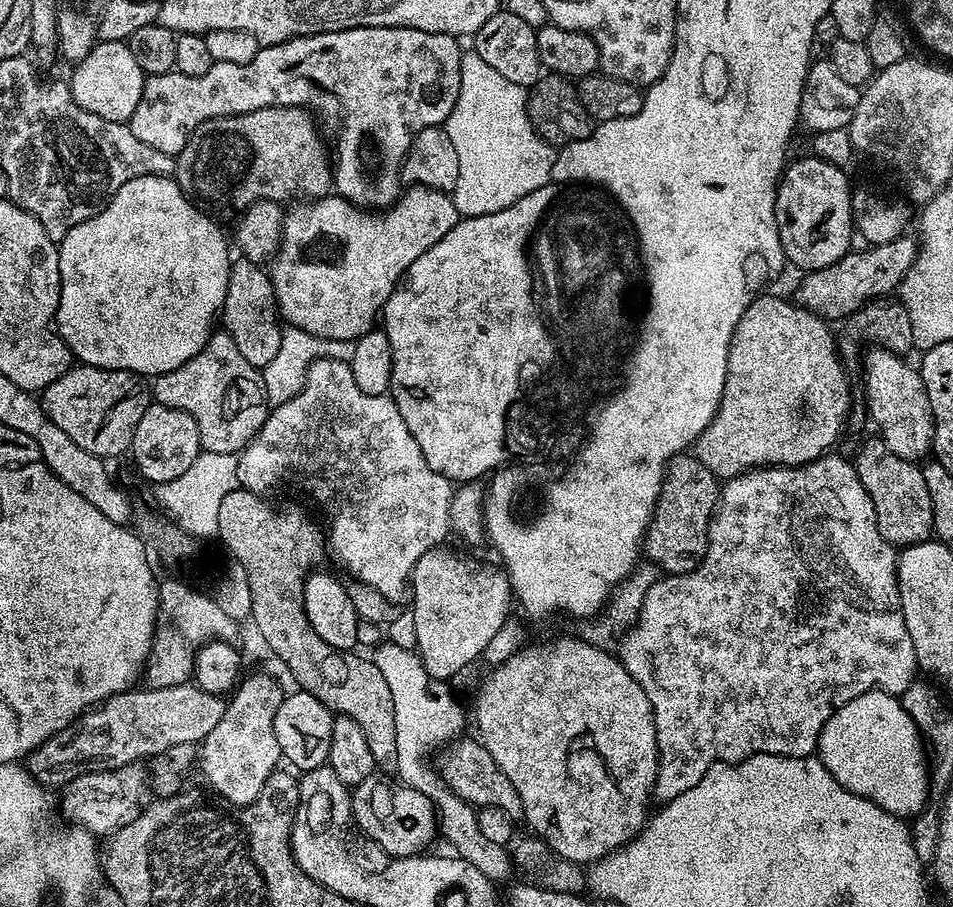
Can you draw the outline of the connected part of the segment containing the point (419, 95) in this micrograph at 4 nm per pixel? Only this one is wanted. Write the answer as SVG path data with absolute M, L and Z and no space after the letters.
M347 28L337 32L319 32L313 36L299 36L293 40L287 40L285 44L269 44L261 47L250 62L239 64L238 62L213 62L210 70L198 78L190 78L186 74L175 70L161 76L148 76L144 81L142 98L138 102L138 108L134 110L130 121L130 127L134 138L138 142L146 142L146 146L154 146L154 150L162 150L162 154L175 157L176 153L186 146L190 134L202 126L202 122L222 118L223 116L237 116L243 112L253 112L259 108L302 108L314 114L315 119L322 125L323 131L336 139L336 156L334 152L334 192L342 196L350 203L355 204L361 210L383 210L391 208L402 195L402 169L404 159L408 156L410 146L414 138L422 130L435 128L447 121L450 110L454 110L454 102L458 102L458 86L460 85L460 54L462 51L461 41L448 32L427 32L417 28Z

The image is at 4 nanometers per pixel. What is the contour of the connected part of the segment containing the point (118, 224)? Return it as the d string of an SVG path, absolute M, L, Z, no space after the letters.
M143 176L142 178L134 178L130 182L126 182L122 186L122 190L118 190L118 194L114 194L114 198L103 208L97 216L92 216L86 222L82 222L78 226L74 226L64 235L63 240L59 241L60 257L58 258L58 270L60 271L60 297L58 298L58 306L56 307L56 315L54 317L54 328L58 333L68 351L80 364L89 364L92 367L113 368L116 371L130 371L139 374L141 377L155 378L161 376L163 372L174 370L178 366L182 366L182 362L186 362L190 358L194 358L194 354L198 354L208 345L208 339L211 338L214 331L214 325L217 323L218 317L221 315L224 299L226 298L226 286L228 285L228 272L232 268L232 260L228 256L228 244L230 248L230 240L224 237L224 232L207 216L209 213L203 207L197 206L193 201L181 190L180 185L176 183L172 176Z

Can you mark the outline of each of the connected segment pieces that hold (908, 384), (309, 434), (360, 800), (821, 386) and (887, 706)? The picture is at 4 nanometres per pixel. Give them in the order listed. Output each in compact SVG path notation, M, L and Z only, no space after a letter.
M872 346L864 360L864 392L868 395L866 407L871 423L876 423L879 439L883 440L898 458L920 462L931 453L934 438L934 422L930 410L930 398L926 398L926 386L919 371L912 368L903 356L896 356L885 348Z
M322 357L313 361L305 376L305 384L298 394L269 411L266 422L258 430L256 437L244 447L243 452L239 453L238 459L239 487L259 494L268 494L271 488L288 487L305 492L324 511L324 516L328 519L326 544L331 555L336 555L337 562L353 576L351 577L353 581L373 588L378 594L384 595L386 599L393 602L399 601L398 598L403 592L405 595L406 585L409 583L415 563L422 557L422 554L426 554L431 548L441 547L447 541L444 539L450 536L453 481L438 474L438 470L430 470L430 462L422 458L422 450L418 450L418 442L414 442L414 434L406 430L406 422L402 422L402 414L398 414L398 406L392 401L391 395L375 396L374 394L362 394L362 390L358 390L358 382L354 382L351 363L332 360L330 357Z
M373 774L366 782L355 785L352 792L352 818L357 829L391 856L419 856L438 836L436 807L418 790L399 783L387 784Z
M761 294L757 296L755 302L742 314L738 326L732 335L732 344L728 347L728 369L726 370L726 382L722 390L720 405L716 410L716 416L706 426L704 432L696 439L694 454L721 481L733 480L735 476L740 476L744 472L751 472L757 468L769 466L779 466L782 468L798 468L801 464L809 464L819 458L827 456L833 451L836 439L840 436L844 424L849 423L854 397L852 388L848 385L848 376L844 373L844 368L840 365L840 356L836 353L836 340L832 337L832 332L827 328L825 317L809 312L808 309L800 307L799 303L791 299L783 300L780 296L767 296Z
M863 692L862 694L858 694L858 698L846 702L846 706L839 708L826 722L826 726L822 726L818 755L821 762L826 766L826 770L830 770L832 777L834 777L843 788L850 790L856 796L865 796L867 800L874 801L879 808L884 808L887 812L891 812L901 818L915 817L917 813L925 807L924 799L930 796L930 760L926 755L926 745L920 732L916 728L915 722L910 718L910 714L904 708L903 703L901 703L897 697L886 694L885 692Z

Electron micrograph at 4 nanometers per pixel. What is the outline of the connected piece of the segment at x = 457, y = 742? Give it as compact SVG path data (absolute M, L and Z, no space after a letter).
M457 738L451 741L439 753L439 756L441 756L440 764L438 760L438 771L440 777L444 780L444 785L454 794L458 794L458 798L462 798L477 810L486 807L497 807L498 810L504 810L513 821L523 821L522 798L518 798L518 790L514 790L510 778L506 778L506 774L502 774L498 762L494 762L494 758L490 758L486 746L480 743L479 739L464 739Z

